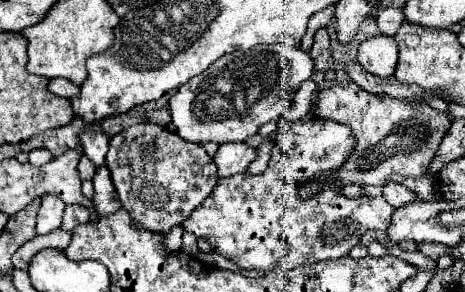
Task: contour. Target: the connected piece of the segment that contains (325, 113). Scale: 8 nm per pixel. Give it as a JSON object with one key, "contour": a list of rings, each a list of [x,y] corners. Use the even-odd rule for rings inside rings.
{"contour":[[[339,82],[319,92],[315,106],[315,118],[337,120],[353,128],[357,140],[355,152],[347,158],[337,180],[341,186],[383,186],[389,174],[421,176],[427,172],[429,162],[435,156],[445,132],[449,130],[449,116],[431,108],[423,100],[395,100],[389,96],[377,96],[361,90],[355,82]]]}

